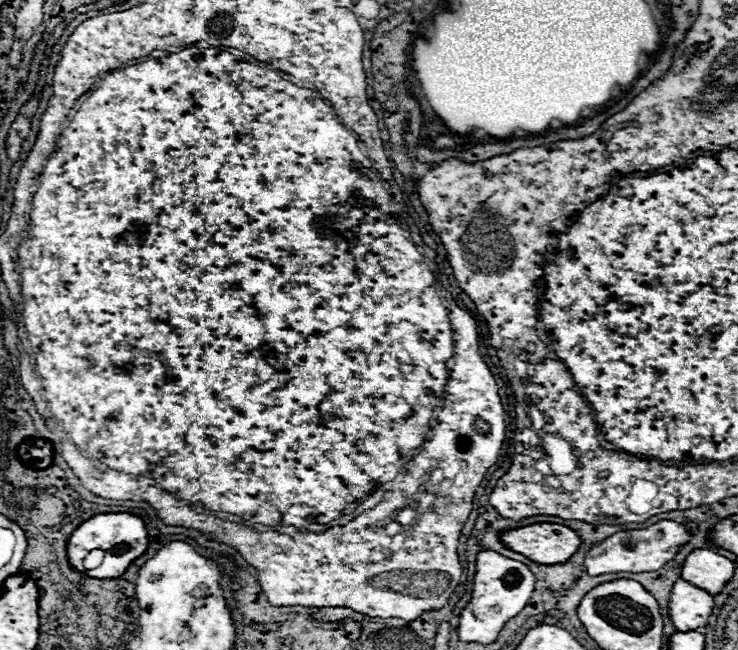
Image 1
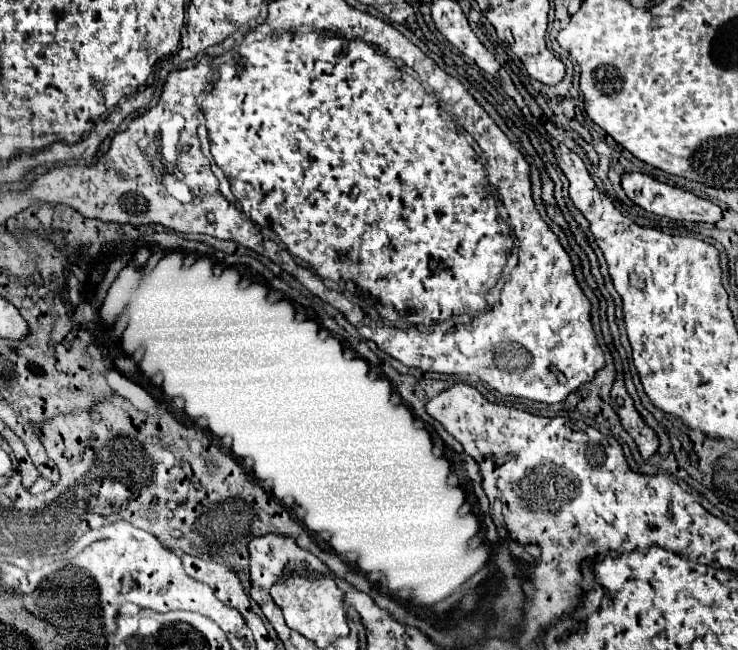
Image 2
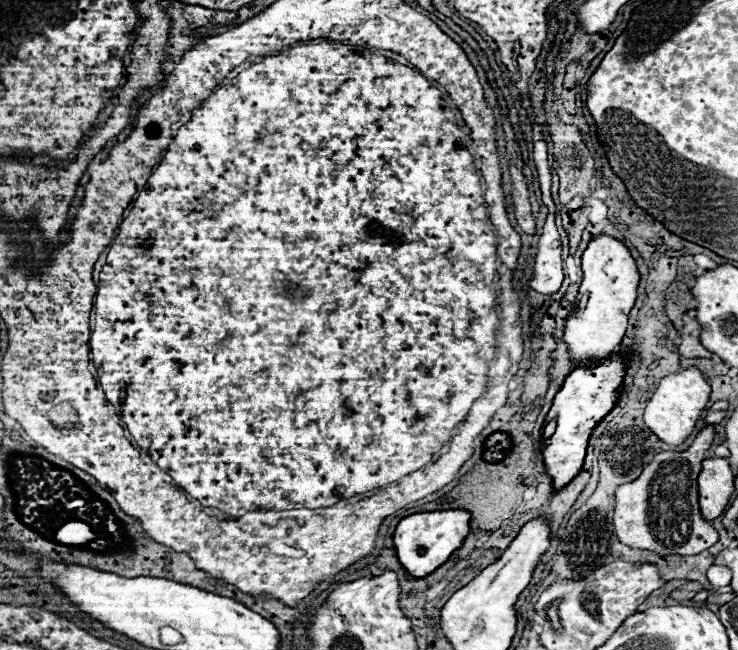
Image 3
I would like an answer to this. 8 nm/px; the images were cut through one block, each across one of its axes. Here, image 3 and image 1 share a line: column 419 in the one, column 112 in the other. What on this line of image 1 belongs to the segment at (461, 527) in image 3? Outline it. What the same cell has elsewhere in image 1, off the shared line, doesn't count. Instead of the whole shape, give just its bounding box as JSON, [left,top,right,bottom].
[66,512,148,578]

